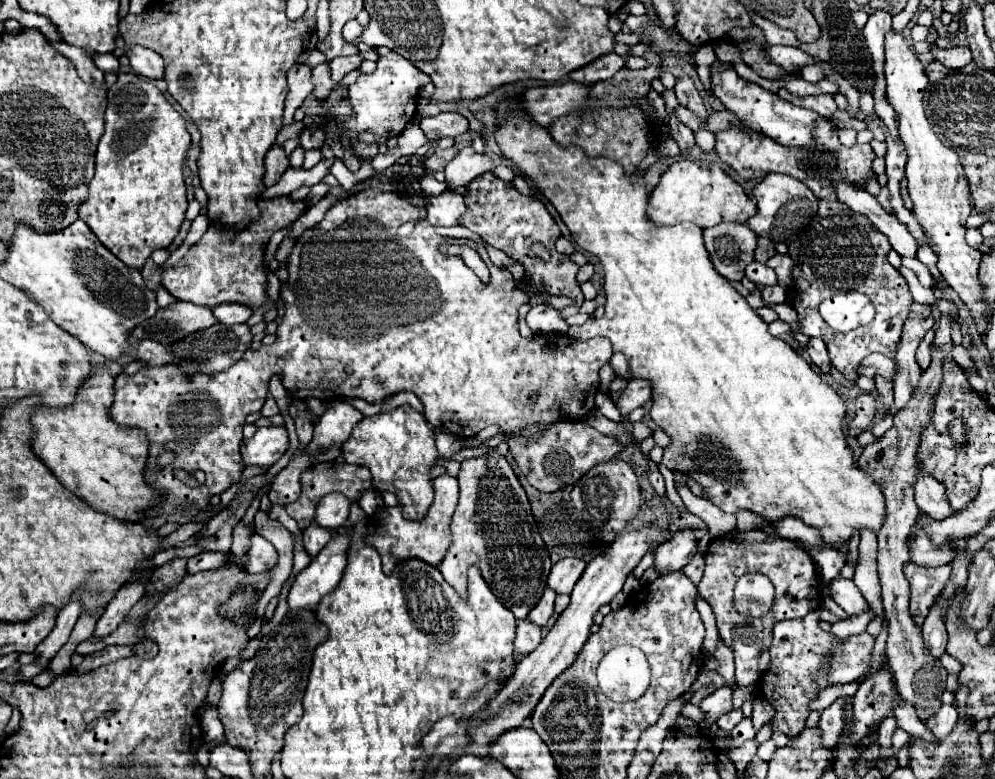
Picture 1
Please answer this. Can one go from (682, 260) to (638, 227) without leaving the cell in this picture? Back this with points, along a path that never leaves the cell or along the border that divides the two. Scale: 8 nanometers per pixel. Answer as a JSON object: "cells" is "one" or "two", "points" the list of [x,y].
{"cells":"one","points":[[661,246]]}

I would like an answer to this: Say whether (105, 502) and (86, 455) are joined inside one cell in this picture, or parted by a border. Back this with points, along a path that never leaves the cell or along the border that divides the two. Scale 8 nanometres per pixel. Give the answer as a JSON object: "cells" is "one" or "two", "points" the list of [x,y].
{"cells":"one","points":[[86,474]]}

